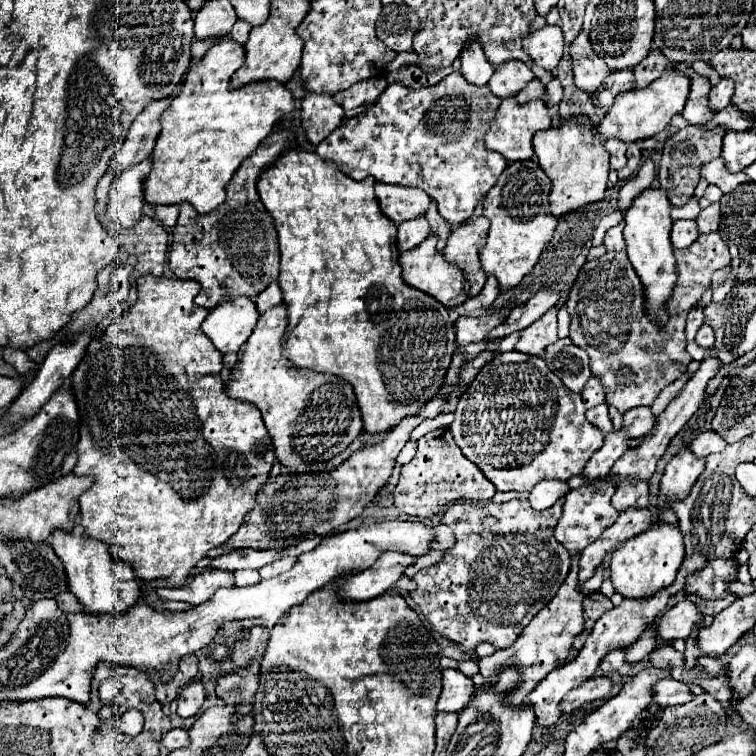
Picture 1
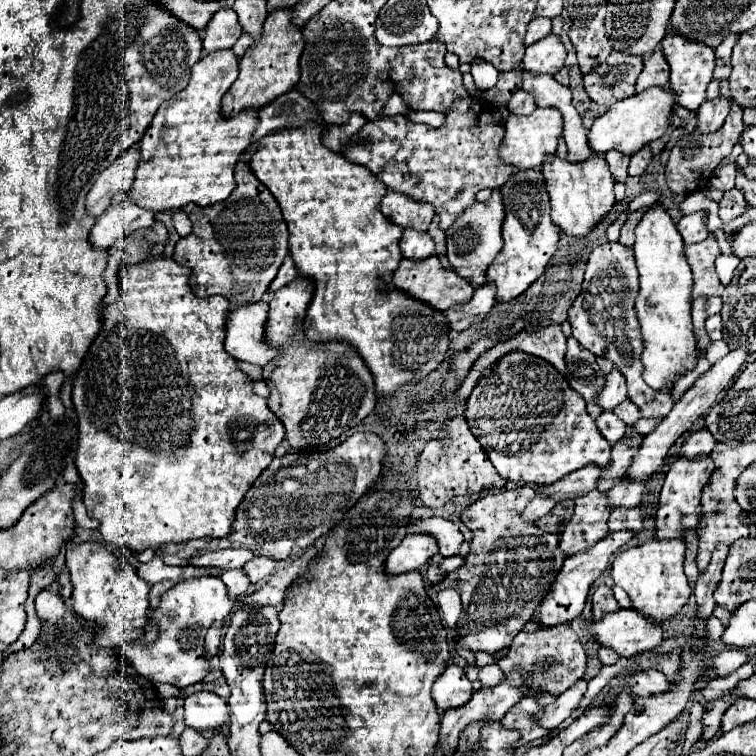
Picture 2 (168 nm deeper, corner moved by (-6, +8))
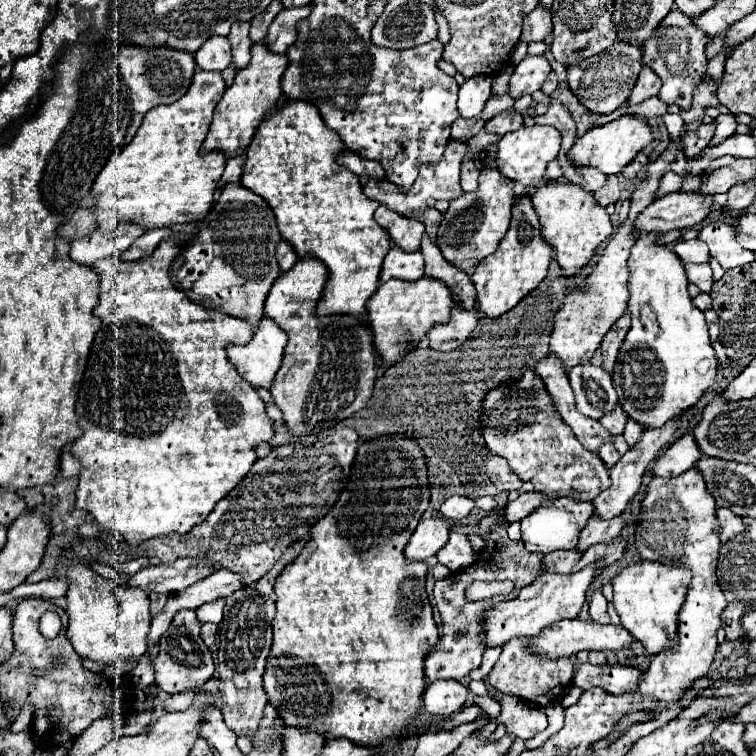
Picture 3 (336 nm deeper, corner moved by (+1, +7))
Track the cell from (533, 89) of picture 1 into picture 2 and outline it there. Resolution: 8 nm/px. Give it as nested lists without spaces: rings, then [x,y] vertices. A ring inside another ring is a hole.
[[[515,92],[507,104],[507,110],[511,114],[521,114],[521,116],[527,116],[535,110],[535,100],[531,98],[529,92]]]

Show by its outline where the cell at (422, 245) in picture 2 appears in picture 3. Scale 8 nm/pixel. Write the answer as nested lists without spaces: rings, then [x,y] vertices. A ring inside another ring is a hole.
[[[394,245],[384,259],[380,279],[382,283],[392,277],[404,279],[404,281],[416,281],[422,275],[424,275],[424,255],[420,255],[420,251],[406,253],[398,245]]]

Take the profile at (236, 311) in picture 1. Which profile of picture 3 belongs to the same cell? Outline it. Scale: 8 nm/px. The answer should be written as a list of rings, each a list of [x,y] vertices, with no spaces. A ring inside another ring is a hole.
[[[262,317],[256,333],[244,345],[228,345],[226,353],[236,365],[238,373],[252,383],[252,387],[270,387],[280,361],[284,347],[288,343],[286,333],[268,317]]]

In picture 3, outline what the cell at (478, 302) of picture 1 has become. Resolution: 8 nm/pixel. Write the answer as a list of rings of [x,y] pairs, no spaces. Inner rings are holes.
[[[454,307],[450,321],[448,323],[438,323],[436,327],[430,329],[428,337],[430,337],[430,347],[438,349],[438,351],[452,351],[456,347],[460,347],[460,343],[464,339],[468,339],[468,335],[472,333],[472,329],[478,323],[478,309],[464,309],[464,307]]]

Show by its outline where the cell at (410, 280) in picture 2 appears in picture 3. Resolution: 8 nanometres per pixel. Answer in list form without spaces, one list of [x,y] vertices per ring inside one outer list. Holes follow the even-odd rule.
[[[390,279],[388,283],[382,283],[366,303],[368,321],[374,331],[374,345],[380,349],[382,363],[392,365],[398,359],[398,355],[404,349],[412,349],[430,331],[434,323],[446,323],[450,319],[450,311],[454,309],[454,305],[456,303],[450,287],[440,283],[440,279]]]

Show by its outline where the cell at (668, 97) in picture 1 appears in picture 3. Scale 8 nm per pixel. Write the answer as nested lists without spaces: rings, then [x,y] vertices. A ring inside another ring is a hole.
[[[622,115],[606,125],[592,127],[586,135],[576,139],[570,149],[570,159],[578,165],[594,165],[606,175],[620,173],[624,165],[628,165],[648,143],[652,143],[652,139],[652,127],[640,115]]]

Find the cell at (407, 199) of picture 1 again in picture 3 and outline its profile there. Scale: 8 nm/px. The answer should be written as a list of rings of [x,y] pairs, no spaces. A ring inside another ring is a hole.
[[[380,205],[374,213],[374,219],[388,231],[392,241],[404,251],[420,249],[420,237],[424,233],[424,223],[418,219],[408,219],[390,211],[386,205]]]

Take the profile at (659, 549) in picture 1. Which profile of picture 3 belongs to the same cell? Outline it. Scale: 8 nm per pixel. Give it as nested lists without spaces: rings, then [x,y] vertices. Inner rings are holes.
[[[642,559],[624,567],[614,579],[614,607],[620,615],[620,623],[632,633],[636,641],[640,641],[652,655],[664,651],[670,639],[676,639],[678,611],[684,603],[686,585],[690,583],[690,571],[684,565],[670,567],[660,561]]]

